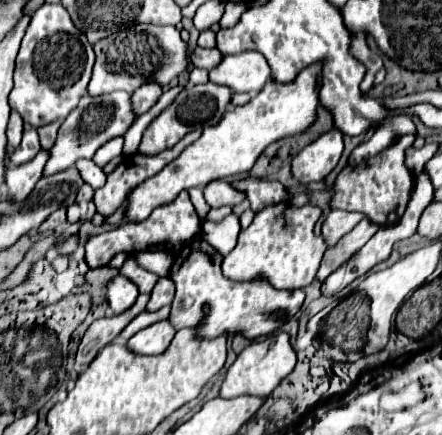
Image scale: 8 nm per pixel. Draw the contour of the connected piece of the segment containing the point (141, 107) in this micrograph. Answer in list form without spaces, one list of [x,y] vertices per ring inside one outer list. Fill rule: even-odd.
[[[142,85],[140,89],[136,89],[136,93],[132,95],[132,111],[134,111],[134,115],[140,117],[142,113],[146,113],[152,105],[156,105],[160,95],[162,95],[160,85]]]

